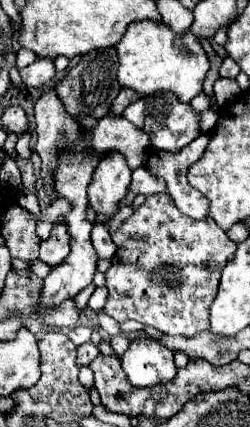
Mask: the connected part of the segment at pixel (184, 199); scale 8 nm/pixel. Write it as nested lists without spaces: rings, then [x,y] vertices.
[[[201,134],[189,146],[181,148],[175,154],[151,150],[149,160],[145,164],[151,174],[167,182],[167,194],[173,198],[177,208],[191,218],[205,218],[209,214],[209,200],[199,190],[193,190],[187,180],[189,166],[201,158],[207,142],[209,136]]]

